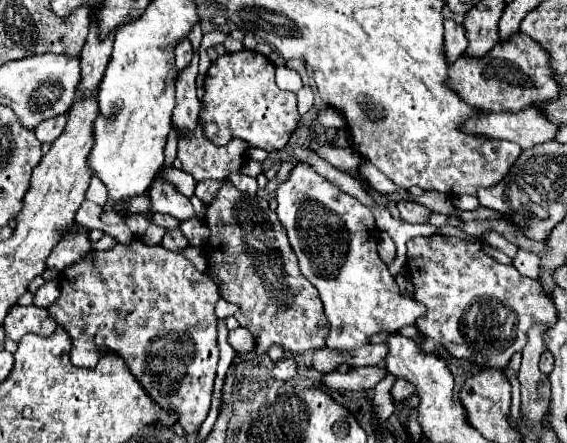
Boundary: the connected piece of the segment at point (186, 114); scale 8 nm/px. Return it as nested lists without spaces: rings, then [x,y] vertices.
[[[199,52],[193,54],[193,60],[185,70],[181,70],[177,78],[177,106],[173,110],[173,122],[177,126],[177,132],[187,132],[197,126],[201,102],[197,98],[197,88],[195,88],[195,78],[199,70]]]

